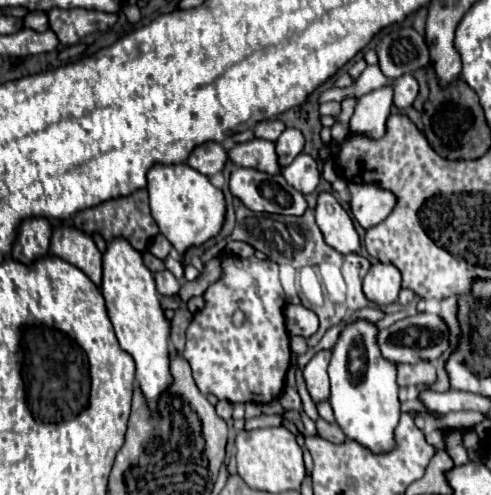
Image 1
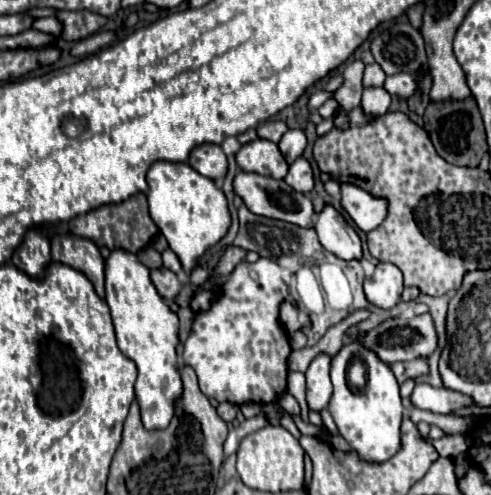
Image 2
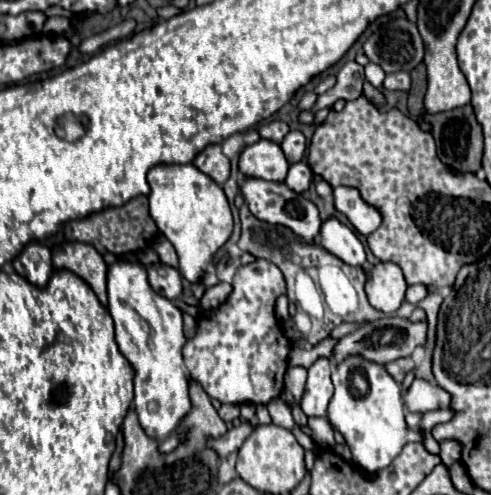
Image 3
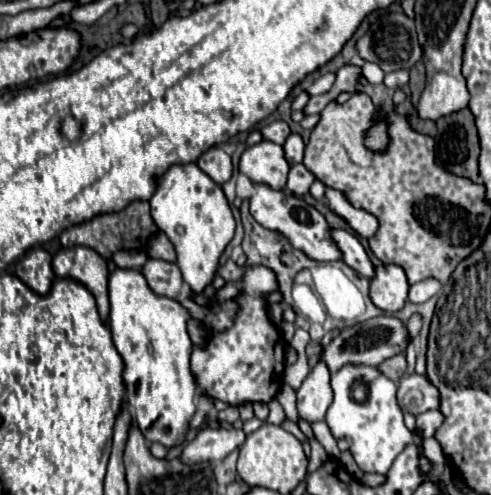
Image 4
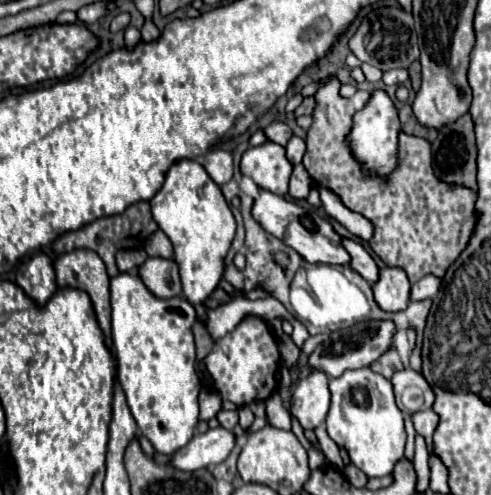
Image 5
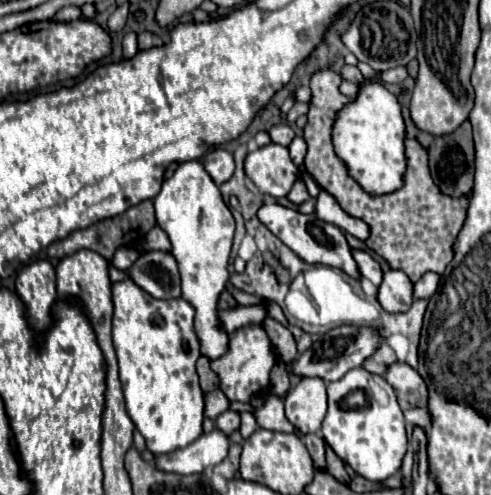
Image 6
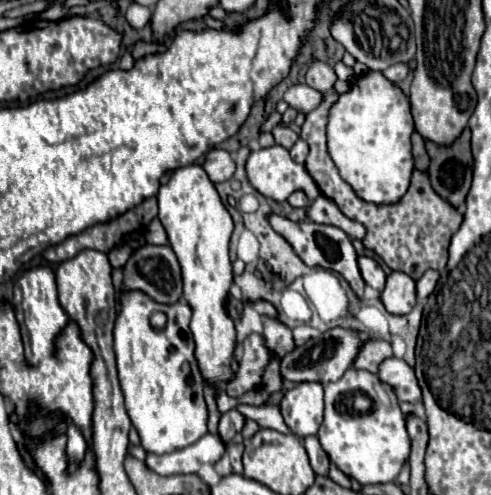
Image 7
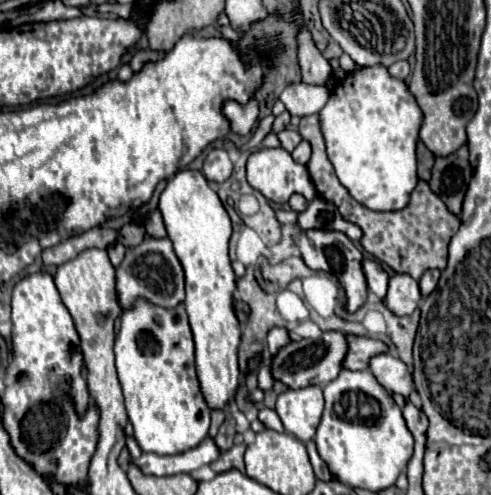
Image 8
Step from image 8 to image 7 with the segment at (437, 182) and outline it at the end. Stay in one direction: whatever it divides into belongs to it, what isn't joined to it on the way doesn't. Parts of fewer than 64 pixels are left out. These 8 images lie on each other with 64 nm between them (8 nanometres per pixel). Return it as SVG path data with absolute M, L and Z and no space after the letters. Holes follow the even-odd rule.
M470 130L464 132L448 146L434 144L434 152L430 156L430 182L432 188L448 200L452 206L462 208L472 184L472 148L470 148Z

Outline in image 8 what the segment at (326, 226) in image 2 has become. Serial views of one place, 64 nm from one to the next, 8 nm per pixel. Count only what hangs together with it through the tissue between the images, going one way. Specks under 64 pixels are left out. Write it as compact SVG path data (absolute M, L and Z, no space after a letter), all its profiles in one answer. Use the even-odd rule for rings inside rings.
M364 260L362 266L364 266L364 276L366 276L366 282L368 282L368 288L378 298L384 298L386 296L386 288L388 288L388 274L382 268L382 264L378 264L374 260Z

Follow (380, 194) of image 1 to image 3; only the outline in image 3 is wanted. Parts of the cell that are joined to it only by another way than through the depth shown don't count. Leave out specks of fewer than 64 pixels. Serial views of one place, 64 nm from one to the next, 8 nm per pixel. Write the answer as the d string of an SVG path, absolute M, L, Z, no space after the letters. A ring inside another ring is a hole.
M350 186L334 188L334 206L338 212L346 214L352 226L364 236L368 236L382 224L382 214L378 212L378 208L364 202L356 188Z

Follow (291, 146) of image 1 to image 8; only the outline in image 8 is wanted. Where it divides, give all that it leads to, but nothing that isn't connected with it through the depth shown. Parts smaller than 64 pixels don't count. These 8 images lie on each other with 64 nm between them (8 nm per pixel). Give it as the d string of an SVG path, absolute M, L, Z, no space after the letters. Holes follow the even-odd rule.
M302 140L302 142L294 148L292 158L294 158L296 162L300 162L300 164L306 164L306 162L310 160L310 144L308 144L306 140Z

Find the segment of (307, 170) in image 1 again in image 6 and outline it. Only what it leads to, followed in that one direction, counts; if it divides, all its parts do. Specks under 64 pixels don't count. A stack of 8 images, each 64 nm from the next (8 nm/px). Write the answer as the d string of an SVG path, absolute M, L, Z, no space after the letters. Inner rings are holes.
M298 178L298 180L294 182L290 194L288 194L288 200L294 202L294 204L302 204L302 202L306 202L308 198L310 198L310 194L308 194L308 190L306 190L306 184L304 184L302 178Z

